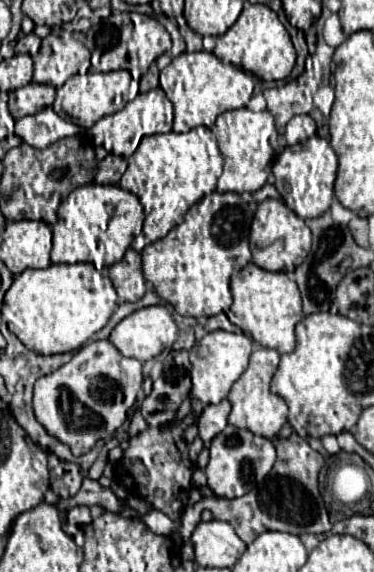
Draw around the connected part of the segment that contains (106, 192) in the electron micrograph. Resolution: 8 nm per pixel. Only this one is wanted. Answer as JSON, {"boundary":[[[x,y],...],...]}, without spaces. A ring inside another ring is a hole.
{"boundary":[[[80,186],[72,190],[72,194],[58,208],[58,222],[52,226],[52,264],[89,262],[102,272],[120,262],[132,240],[141,234],[144,219],[144,208],[132,192],[126,192],[120,186]],[[136,226],[140,226],[140,231],[134,235]]]}

